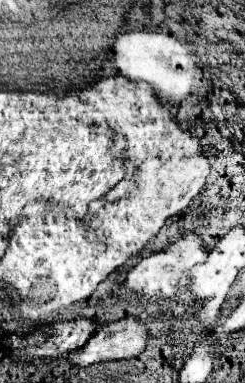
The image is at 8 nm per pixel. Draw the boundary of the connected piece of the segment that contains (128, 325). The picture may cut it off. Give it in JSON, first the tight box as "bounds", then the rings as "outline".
{"bounds":[69,317,149,367],"outline":[[[125,317],[101,327],[81,349],[69,353],[69,361],[89,367],[99,361],[131,359],[145,351],[149,329],[137,317]]]}

